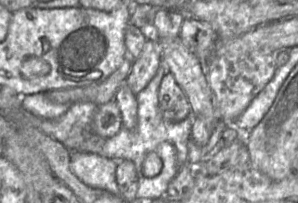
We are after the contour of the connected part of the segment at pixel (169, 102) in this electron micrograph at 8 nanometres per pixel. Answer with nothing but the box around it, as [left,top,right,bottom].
[158,71,192,123]

